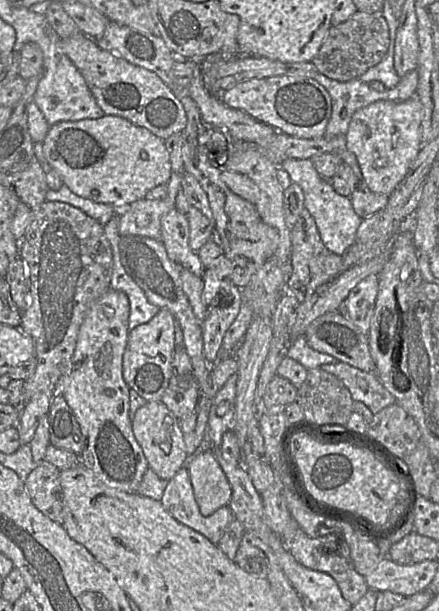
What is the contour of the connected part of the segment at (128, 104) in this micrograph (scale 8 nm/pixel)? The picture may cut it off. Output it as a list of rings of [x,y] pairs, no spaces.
[[[82,32],[70,38],[59,39],[59,47],[79,70],[105,115],[127,119],[164,141],[173,134],[183,132],[187,123],[184,107],[157,74],[101,49],[95,39]]]

